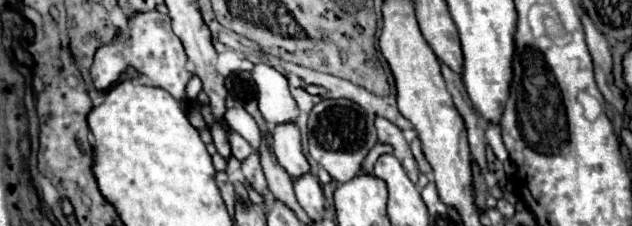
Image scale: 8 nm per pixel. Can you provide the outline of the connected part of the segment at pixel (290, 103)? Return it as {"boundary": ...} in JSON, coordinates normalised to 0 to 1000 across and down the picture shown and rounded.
{"boundary":[[[405,283],[399,336],[408,381],[408,469],[418,531],[427,558],[472,540],[475,487],[459,416],[453,336],[421,283]]]}

